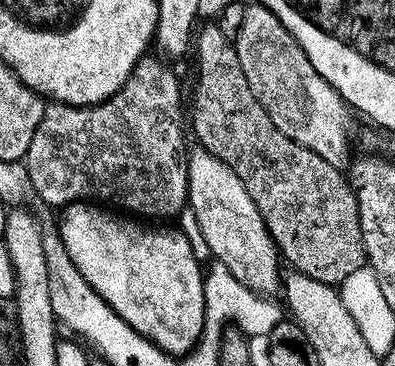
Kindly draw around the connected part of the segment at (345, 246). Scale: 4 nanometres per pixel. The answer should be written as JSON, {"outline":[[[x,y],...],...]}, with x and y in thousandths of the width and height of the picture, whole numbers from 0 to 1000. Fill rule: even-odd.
{"outline":[[[522,60],[499,79],[489,153],[501,199],[491,208],[491,265],[476,273],[476,339],[491,347],[499,391],[534,426],[557,432],[557,443],[567,443],[567,454],[577,454],[587,475],[618,497],[618,519],[628,519],[638,552],[648,552],[663,604],[694,653],[694,675],[711,708],[734,719],[742,740],[800,770],[863,781],[881,749],[901,749],[901,738],[929,719],[906,555],[884,489],[858,462],[820,443],[810,421],[790,421],[790,410],[759,402],[689,344],[689,322],[678,322],[668,290],[658,290],[648,257],[638,257],[638,235],[628,235],[628,213],[618,213],[618,191],[608,191],[608,158],[590,117],[567,98],[549,63]]]}

